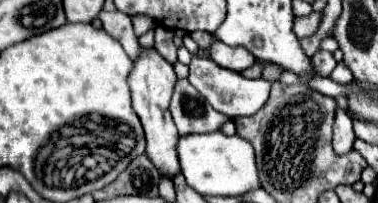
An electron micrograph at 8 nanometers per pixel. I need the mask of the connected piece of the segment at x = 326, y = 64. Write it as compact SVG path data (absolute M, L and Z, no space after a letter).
M319 51L319 67L315 67L315 69L319 69L319 75L329 75L333 65L337 65L333 55L329 51Z

